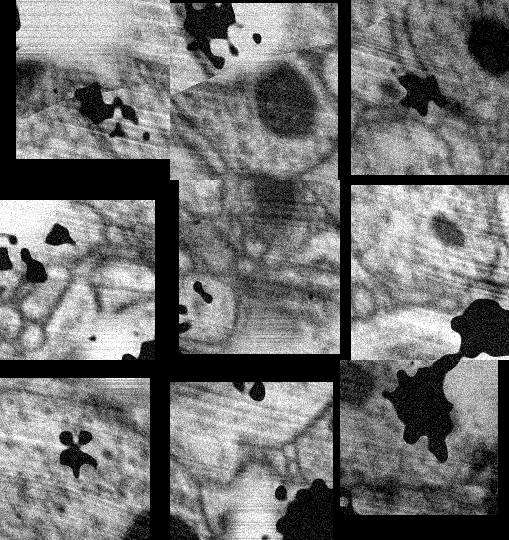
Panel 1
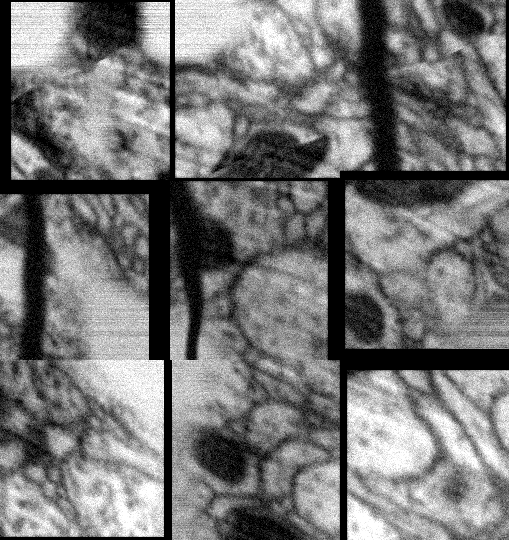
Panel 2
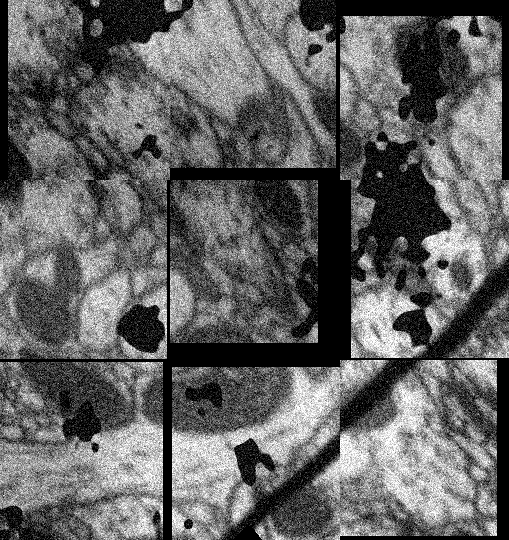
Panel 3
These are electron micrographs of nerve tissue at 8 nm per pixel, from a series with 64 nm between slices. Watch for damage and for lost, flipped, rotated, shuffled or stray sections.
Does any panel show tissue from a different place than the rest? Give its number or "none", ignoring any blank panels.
none

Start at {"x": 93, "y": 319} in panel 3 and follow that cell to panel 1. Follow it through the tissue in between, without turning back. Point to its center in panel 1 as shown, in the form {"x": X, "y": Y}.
{"x": 124, "y": 283}

